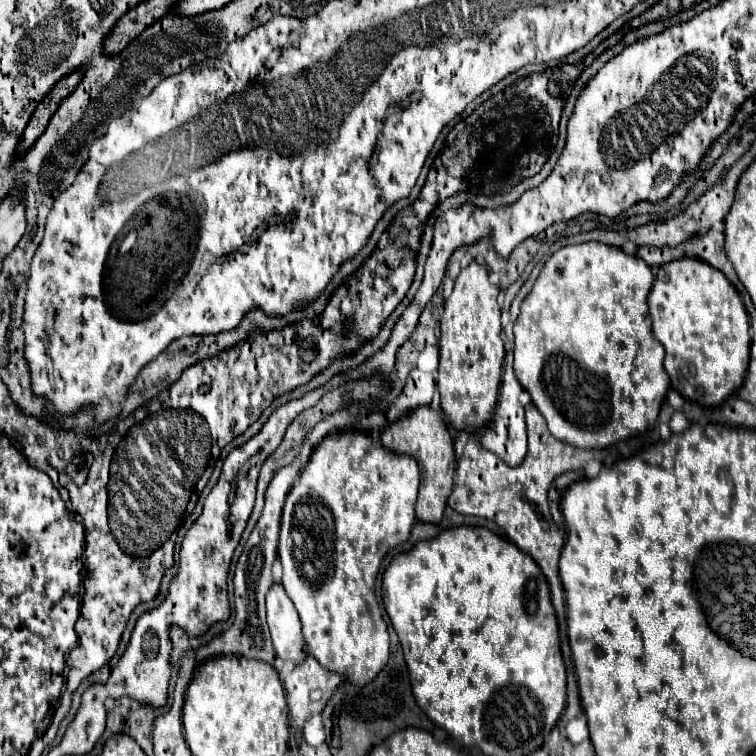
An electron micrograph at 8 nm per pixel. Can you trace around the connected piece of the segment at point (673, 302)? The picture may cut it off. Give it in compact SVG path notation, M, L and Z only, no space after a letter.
M696 258L664 264L650 290L648 310L652 332L666 350L664 368L674 390L700 406L720 406L742 386L750 360L748 314L720 270Z

